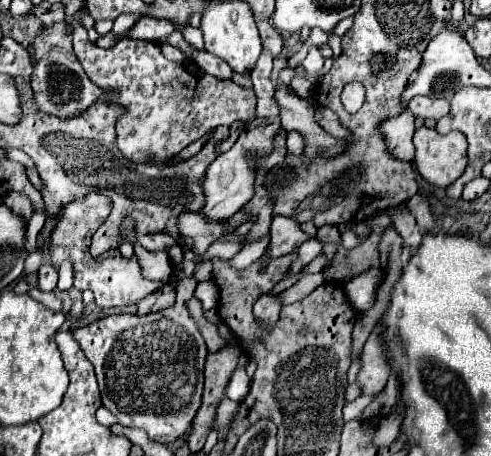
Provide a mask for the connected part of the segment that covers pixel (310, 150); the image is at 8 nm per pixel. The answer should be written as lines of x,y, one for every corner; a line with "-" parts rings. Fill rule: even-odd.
279,89
275,93
275,99
279,103
281,121
285,131
299,131
305,144
304,152
309,160
313,160
318,153
325,157
341,155
347,145
339,139
329,137
329,133
323,133
315,121
315,111
307,103
307,99
297,97
295,93
289,93
285,89

